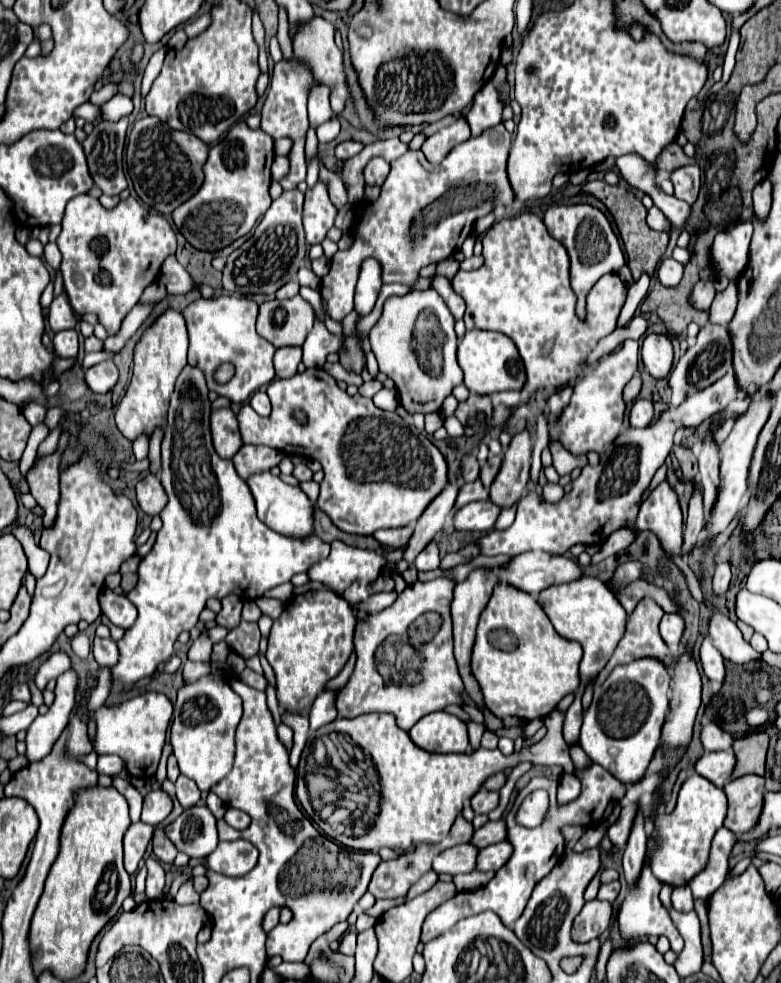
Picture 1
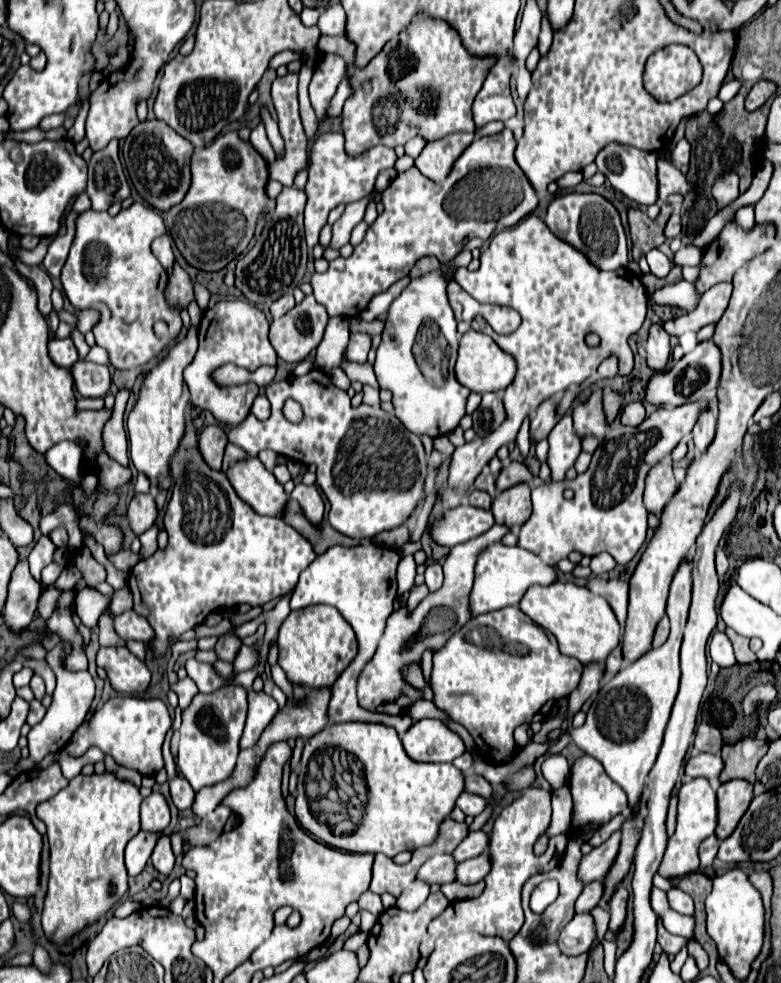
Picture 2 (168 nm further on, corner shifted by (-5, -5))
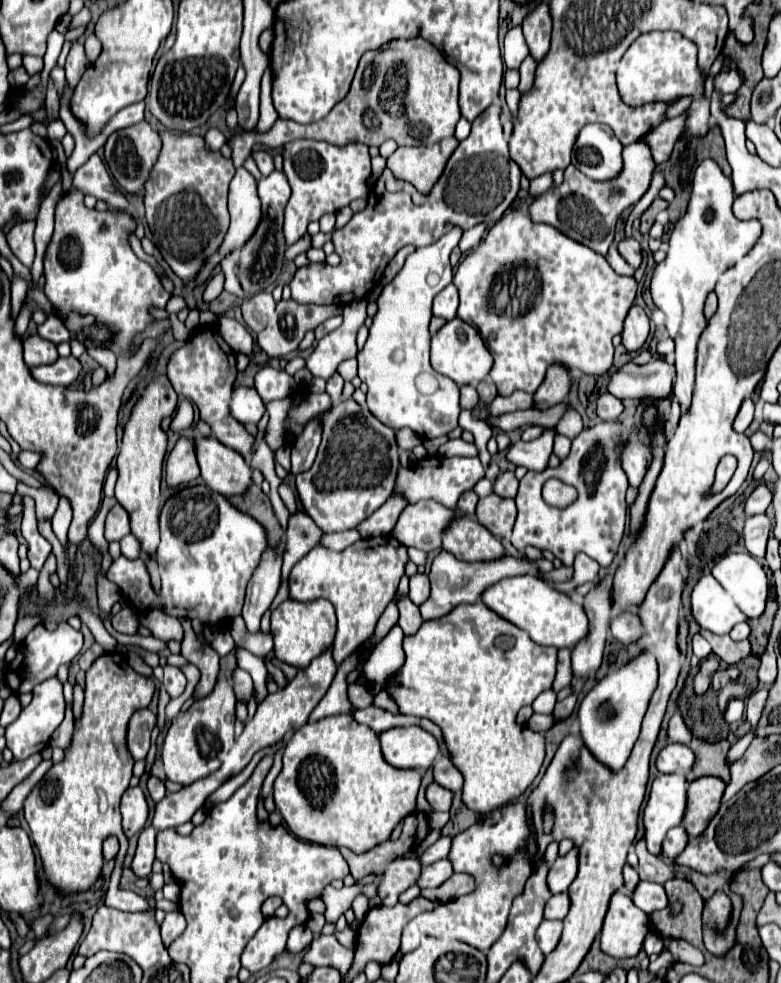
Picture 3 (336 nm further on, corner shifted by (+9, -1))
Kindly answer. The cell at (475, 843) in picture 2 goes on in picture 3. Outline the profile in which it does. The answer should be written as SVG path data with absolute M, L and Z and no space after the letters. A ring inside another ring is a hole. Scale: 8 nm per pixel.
M441 836L433 846L429 846L425 852L423 852L423 856L421 856L421 864L423 866L429 866L429 864L433 864L433 862L437 862L437 860L443 860L443 858L447 858L449 856L449 850L451 850L451 836Z

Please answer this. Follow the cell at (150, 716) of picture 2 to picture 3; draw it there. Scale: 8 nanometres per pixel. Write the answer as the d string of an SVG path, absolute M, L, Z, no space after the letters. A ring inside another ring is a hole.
M141 708L131 716L129 728L127 728L127 748L133 760L143 760L147 756L149 738L155 728L155 722L157 722L157 716L147 708Z

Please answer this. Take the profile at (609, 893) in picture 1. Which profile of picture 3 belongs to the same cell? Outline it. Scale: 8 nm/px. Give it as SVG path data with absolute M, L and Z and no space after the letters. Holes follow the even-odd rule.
M617 890L611 896L601 928L601 950L617 960L635 956L647 930L645 912L641 912L623 890Z

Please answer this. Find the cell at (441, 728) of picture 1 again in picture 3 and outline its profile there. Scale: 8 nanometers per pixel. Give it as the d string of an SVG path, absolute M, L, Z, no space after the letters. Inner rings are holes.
M421 726L391 728L379 736L381 752L391 766L427 770L439 754L439 744Z

